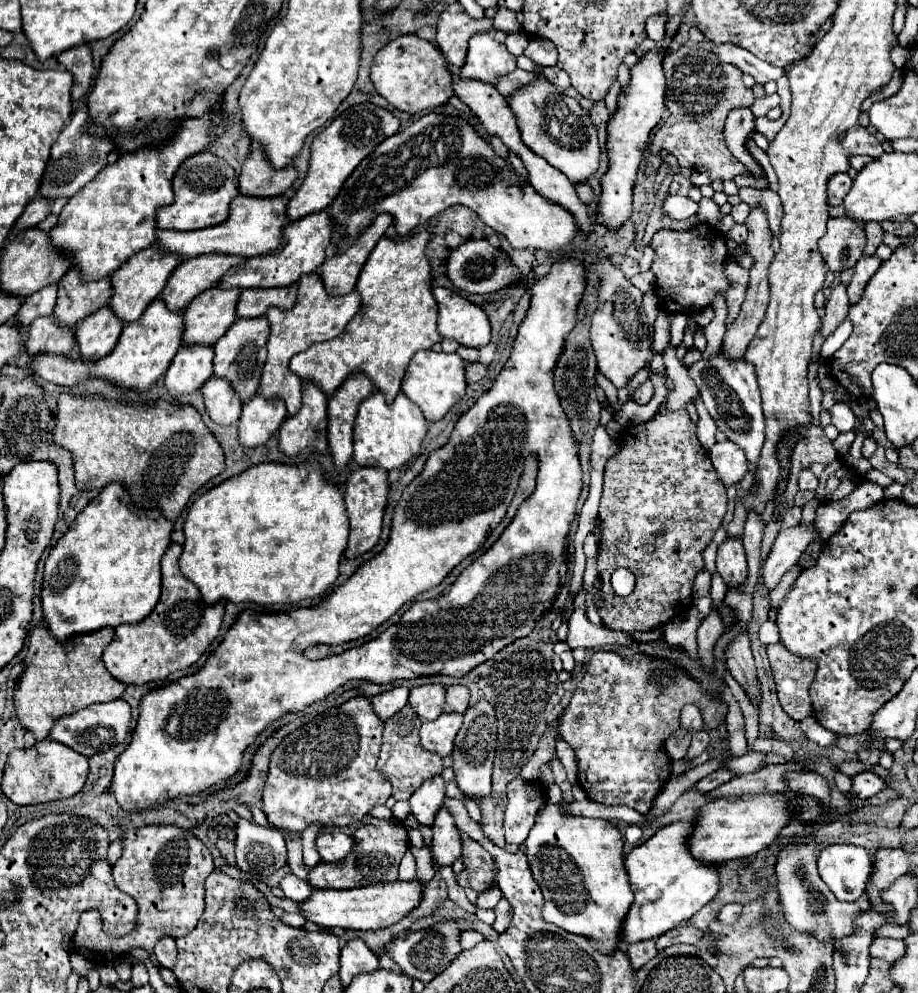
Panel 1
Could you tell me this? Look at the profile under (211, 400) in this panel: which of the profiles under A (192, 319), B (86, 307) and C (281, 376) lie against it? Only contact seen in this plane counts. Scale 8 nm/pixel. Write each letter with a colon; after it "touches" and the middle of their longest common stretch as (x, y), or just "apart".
A: apart
B: apart
C: apart

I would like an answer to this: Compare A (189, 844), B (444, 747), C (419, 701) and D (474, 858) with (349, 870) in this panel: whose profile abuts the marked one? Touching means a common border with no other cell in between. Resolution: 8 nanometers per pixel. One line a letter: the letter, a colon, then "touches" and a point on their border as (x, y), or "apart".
A: apart
B: apart
C: apart
D: apart

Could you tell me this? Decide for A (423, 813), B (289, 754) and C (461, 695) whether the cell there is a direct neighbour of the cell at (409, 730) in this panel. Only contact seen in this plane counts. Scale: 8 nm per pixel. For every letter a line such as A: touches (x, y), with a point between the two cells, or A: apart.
A: touches (421, 784)
B: touches (377, 760)
C: apart

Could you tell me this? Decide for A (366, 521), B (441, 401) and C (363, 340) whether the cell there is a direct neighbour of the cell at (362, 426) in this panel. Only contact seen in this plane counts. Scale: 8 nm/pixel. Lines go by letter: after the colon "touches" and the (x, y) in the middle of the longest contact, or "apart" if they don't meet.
A: touches (371, 466)
B: touches (414, 404)
C: touches (385, 398)

